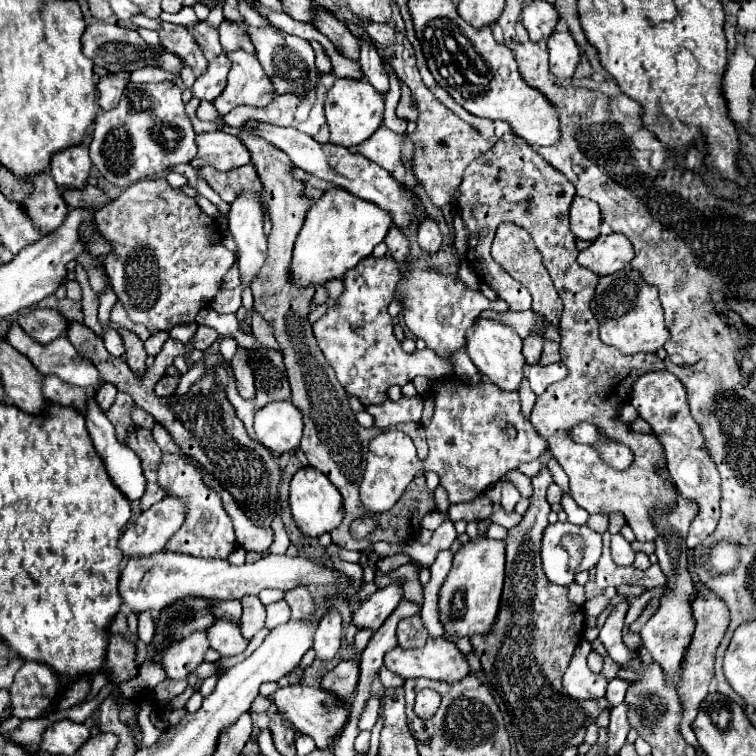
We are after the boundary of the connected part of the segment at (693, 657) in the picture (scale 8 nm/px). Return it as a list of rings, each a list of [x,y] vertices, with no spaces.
[[[704,590],[692,602],[692,612],[696,618],[696,630],[694,630],[692,642],[688,646],[688,652],[684,656],[684,678],[680,680],[680,696],[684,698],[684,716],[680,722],[680,732],[690,746],[700,748],[700,744],[694,736],[692,724],[696,720],[696,714],[698,714],[698,708],[700,708],[704,696],[708,694],[708,684],[714,678],[714,654],[716,654],[716,648],[722,642],[724,632],[728,628],[728,608],[718,600],[718,596],[714,596],[714,592]]]

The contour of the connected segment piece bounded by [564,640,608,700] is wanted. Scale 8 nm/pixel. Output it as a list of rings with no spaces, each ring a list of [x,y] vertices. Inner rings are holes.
[[[582,640],[576,646],[576,654],[570,660],[570,666],[564,674],[564,690],[568,692],[568,696],[572,696],[574,700],[586,700],[586,698],[600,698],[606,692],[608,682],[600,676],[594,674],[588,664],[586,664],[586,656],[590,654],[590,642]]]

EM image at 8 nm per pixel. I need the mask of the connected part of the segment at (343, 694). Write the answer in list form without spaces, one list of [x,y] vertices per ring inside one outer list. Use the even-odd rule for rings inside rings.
[[[344,660],[322,678],[322,688],[336,692],[342,700],[352,700],[358,688],[360,664],[358,660]]]

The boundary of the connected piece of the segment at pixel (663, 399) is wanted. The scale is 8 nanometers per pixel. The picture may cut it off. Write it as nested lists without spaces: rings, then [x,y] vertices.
[[[652,372],[644,374],[636,380],[632,394],[630,394],[630,404],[638,410],[640,418],[644,418],[652,432],[658,436],[666,450],[666,460],[668,460],[668,472],[678,488],[678,492],[686,498],[698,504],[698,514],[690,524],[688,532],[688,548],[698,546],[706,536],[710,536],[718,524],[720,518],[720,474],[708,456],[704,448],[704,438],[700,436],[698,424],[692,420],[690,410],[688,410],[688,396],[686,388],[682,382],[670,374],[670,372]]]

